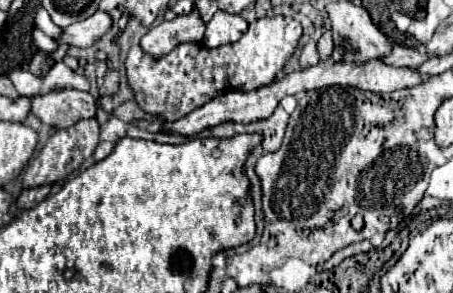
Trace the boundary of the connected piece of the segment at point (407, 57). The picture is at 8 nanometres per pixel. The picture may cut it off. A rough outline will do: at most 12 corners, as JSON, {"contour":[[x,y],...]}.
{"contour":[[392,43],[382,61],[392,67],[412,67],[430,55]]}

